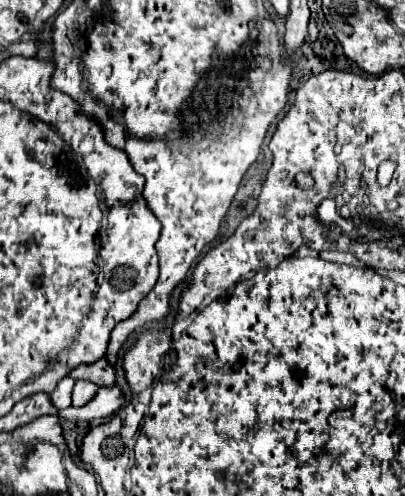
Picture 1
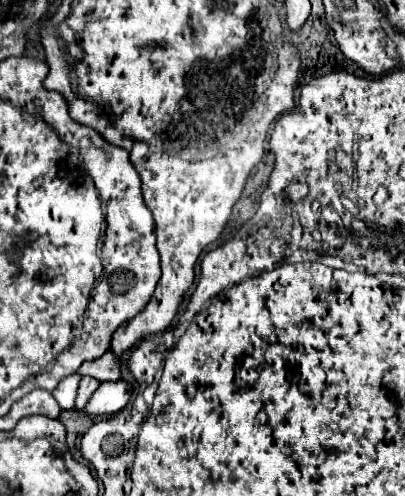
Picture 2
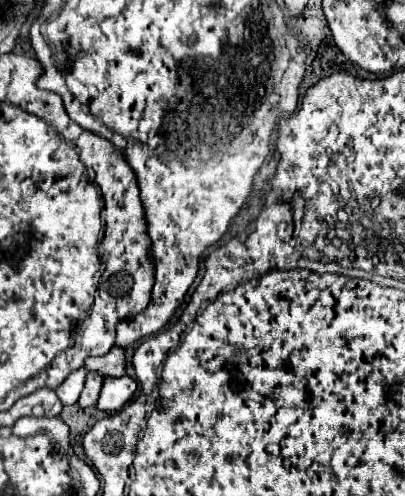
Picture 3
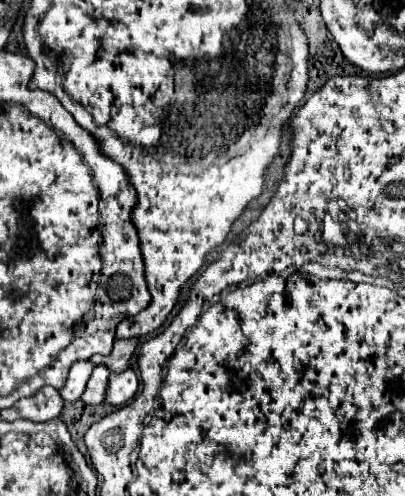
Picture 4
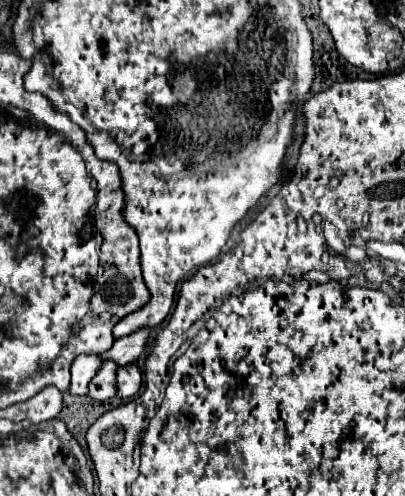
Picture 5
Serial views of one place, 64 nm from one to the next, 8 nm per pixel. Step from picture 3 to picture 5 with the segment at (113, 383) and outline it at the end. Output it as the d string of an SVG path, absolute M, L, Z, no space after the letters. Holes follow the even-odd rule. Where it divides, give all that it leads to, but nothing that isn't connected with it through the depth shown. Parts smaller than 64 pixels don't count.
M130 364L128 368L118 368L118 396L130 398L140 392L142 386L142 370L138 364Z

